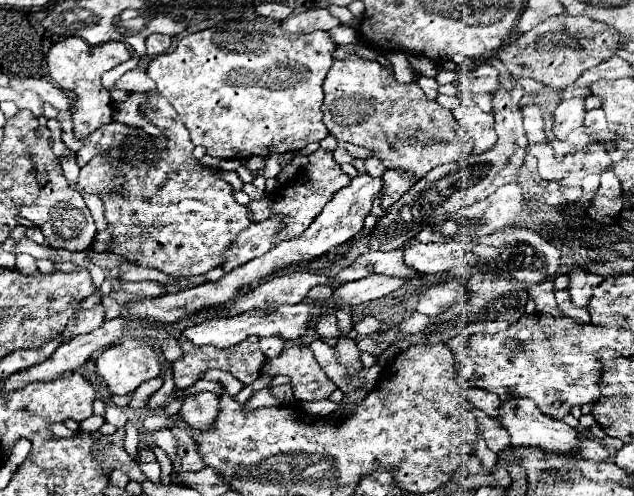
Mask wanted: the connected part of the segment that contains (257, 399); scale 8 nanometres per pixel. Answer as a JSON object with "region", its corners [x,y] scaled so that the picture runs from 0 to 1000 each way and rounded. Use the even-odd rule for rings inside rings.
{"region":[[[412,784],[412,788],[399,792],[399,796],[390,804],[390,813],[383,817],[383,825],[396,829],[396,825],[405,825],[405,821],[415,821],[415,817],[443,817],[443,813],[440,813],[440,804],[434,804],[434,800],[427,796],[424,784]]]}

